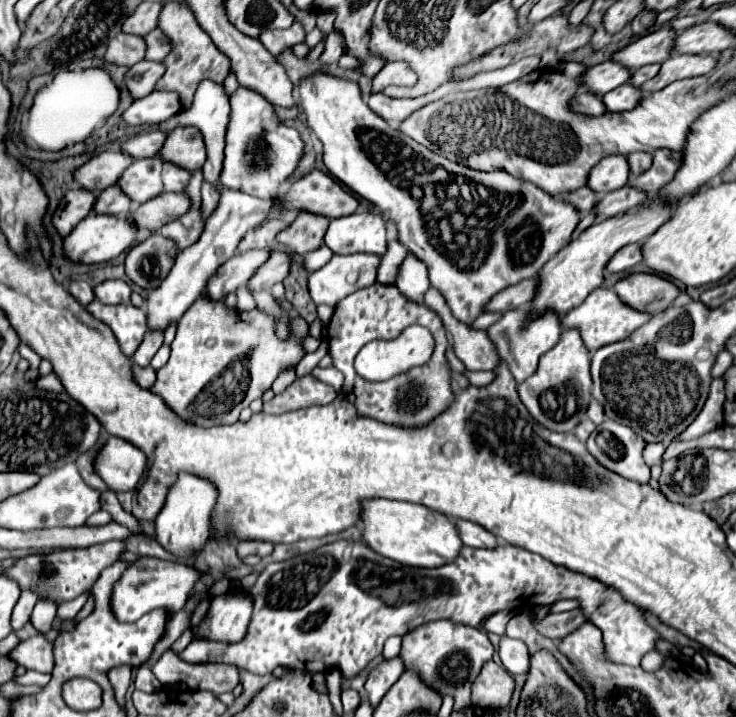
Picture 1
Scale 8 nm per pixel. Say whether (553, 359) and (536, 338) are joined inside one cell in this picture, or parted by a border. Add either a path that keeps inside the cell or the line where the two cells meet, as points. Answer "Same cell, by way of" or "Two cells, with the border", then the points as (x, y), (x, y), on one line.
Two cells, with the border (517, 384), (521, 384), (532, 374), (536, 373), (539, 359), (548, 350), (556, 346), (563, 330)

